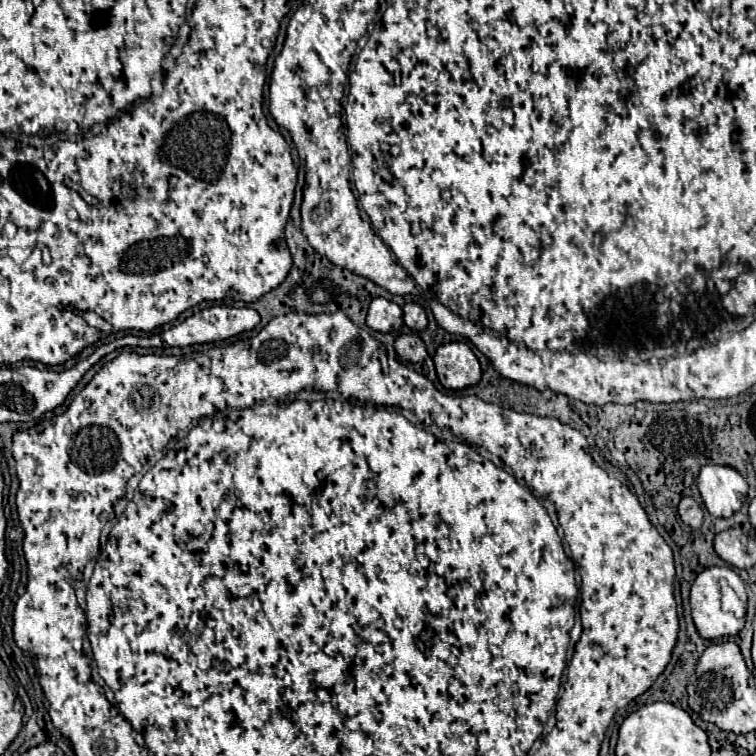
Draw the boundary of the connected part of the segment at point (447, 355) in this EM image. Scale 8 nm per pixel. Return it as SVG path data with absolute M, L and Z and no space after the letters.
M451 341L439 345L433 361L437 377L445 389L463 389L481 379L479 361L467 343Z

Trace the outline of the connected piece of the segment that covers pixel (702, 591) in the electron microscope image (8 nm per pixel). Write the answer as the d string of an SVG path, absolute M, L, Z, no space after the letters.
M709 567L697 575L697 579L691 585L691 617L693 617L695 627L703 639L721 639L727 635L737 635L745 625L745 619L735 619L733 613L721 611L721 601L719 601L719 597L721 597L719 579L721 577L725 577L729 583L733 583L733 589L737 593L741 593L741 595L745 593L745 583L737 575L737 571L733 571L729 567Z

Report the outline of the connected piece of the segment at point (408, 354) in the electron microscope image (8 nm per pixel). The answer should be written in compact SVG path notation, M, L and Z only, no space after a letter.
M409 333L409 335L399 335L395 339L395 351L403 361L411 361L411 363L419 363L427 359L427 349L421 341L421 337L417 333Z

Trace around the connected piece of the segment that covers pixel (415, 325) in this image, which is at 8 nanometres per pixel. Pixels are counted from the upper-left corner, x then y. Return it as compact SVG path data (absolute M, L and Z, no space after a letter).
M407 303L403 307L403 317L405 317L405 325L413 331L423 331L427 327L427 315L425 309L417 303Z

